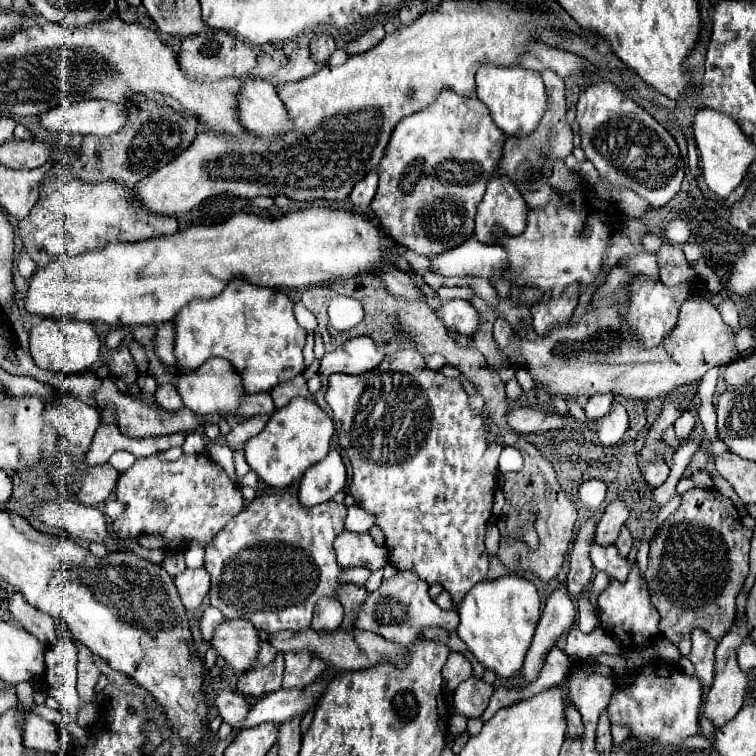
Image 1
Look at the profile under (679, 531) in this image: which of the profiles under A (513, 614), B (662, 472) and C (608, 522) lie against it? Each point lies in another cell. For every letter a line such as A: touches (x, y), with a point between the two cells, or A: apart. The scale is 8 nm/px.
A: apart
B: apart
C: apart

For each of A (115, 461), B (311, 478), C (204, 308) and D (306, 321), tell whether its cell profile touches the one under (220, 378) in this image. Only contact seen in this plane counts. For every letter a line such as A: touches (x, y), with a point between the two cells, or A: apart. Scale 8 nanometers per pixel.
A: apart
B: apart
C: touches (226, 360)
D: apart

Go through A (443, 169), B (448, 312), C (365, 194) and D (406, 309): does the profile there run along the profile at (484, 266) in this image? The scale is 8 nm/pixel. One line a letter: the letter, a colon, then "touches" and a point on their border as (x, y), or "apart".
A: touches (452, 248)
B: apart
C: apart
D: apart

